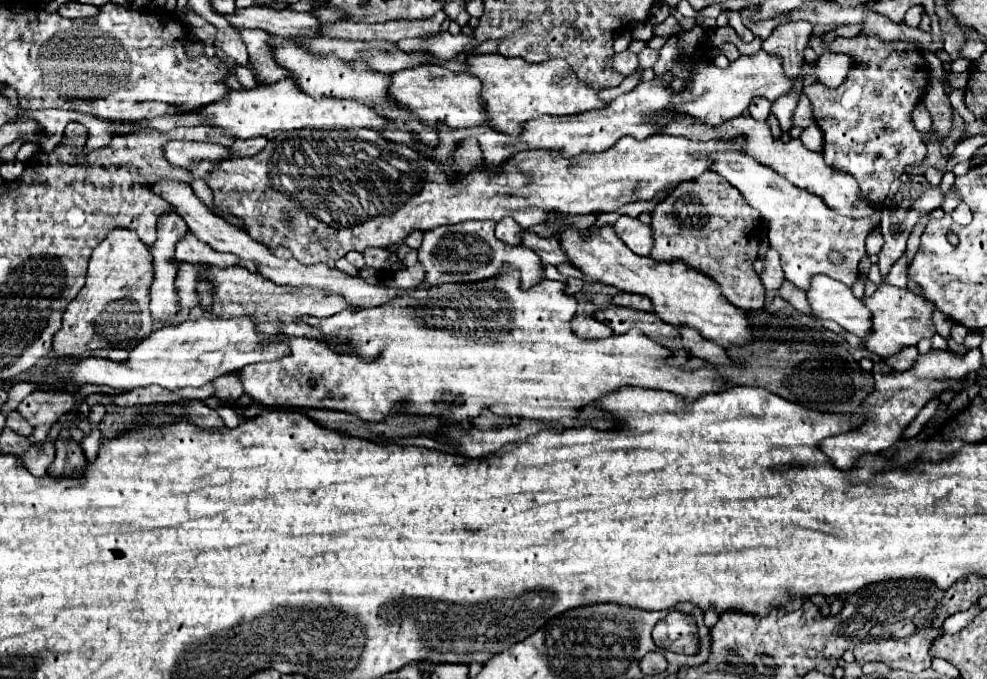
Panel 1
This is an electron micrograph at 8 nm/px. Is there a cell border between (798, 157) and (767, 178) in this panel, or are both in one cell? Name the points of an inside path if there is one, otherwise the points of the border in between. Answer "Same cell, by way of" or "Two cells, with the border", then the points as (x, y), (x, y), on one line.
Two cells, with the border (745, 153), (758, 160), (758, 162), (773, 168), (784, 178), (787, 178), (794, 186), (799, 186), (812, 194), (817, 194), (827, 204)

